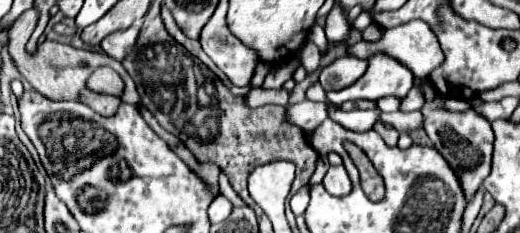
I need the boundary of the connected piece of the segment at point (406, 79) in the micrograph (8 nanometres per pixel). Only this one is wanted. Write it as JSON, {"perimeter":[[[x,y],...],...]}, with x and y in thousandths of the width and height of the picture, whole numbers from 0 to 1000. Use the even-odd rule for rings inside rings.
{"perimeter":[[[717,232],[710,249],[706,309],[663,386],[629,395],[629,429],[640,446],[660,446],[663,429],[729,429],[737,412],[760,403],[779,421],[794,369],[794,318],[779,300],[760,249],[740,249],[740,232]]]}

